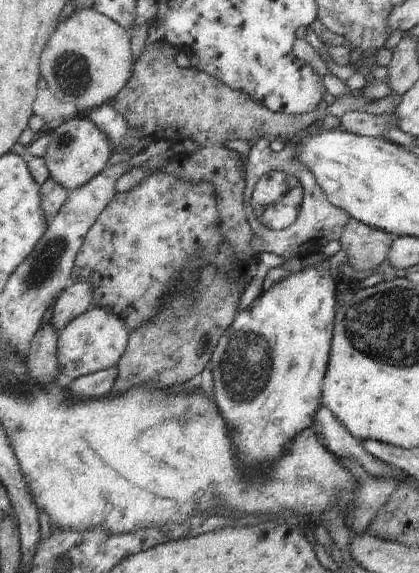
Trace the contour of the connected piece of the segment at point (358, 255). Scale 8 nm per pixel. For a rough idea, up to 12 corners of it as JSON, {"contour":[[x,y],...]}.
{"contour":[[351,218],[339,242],[352,268],[387,261],[396,237]]}

